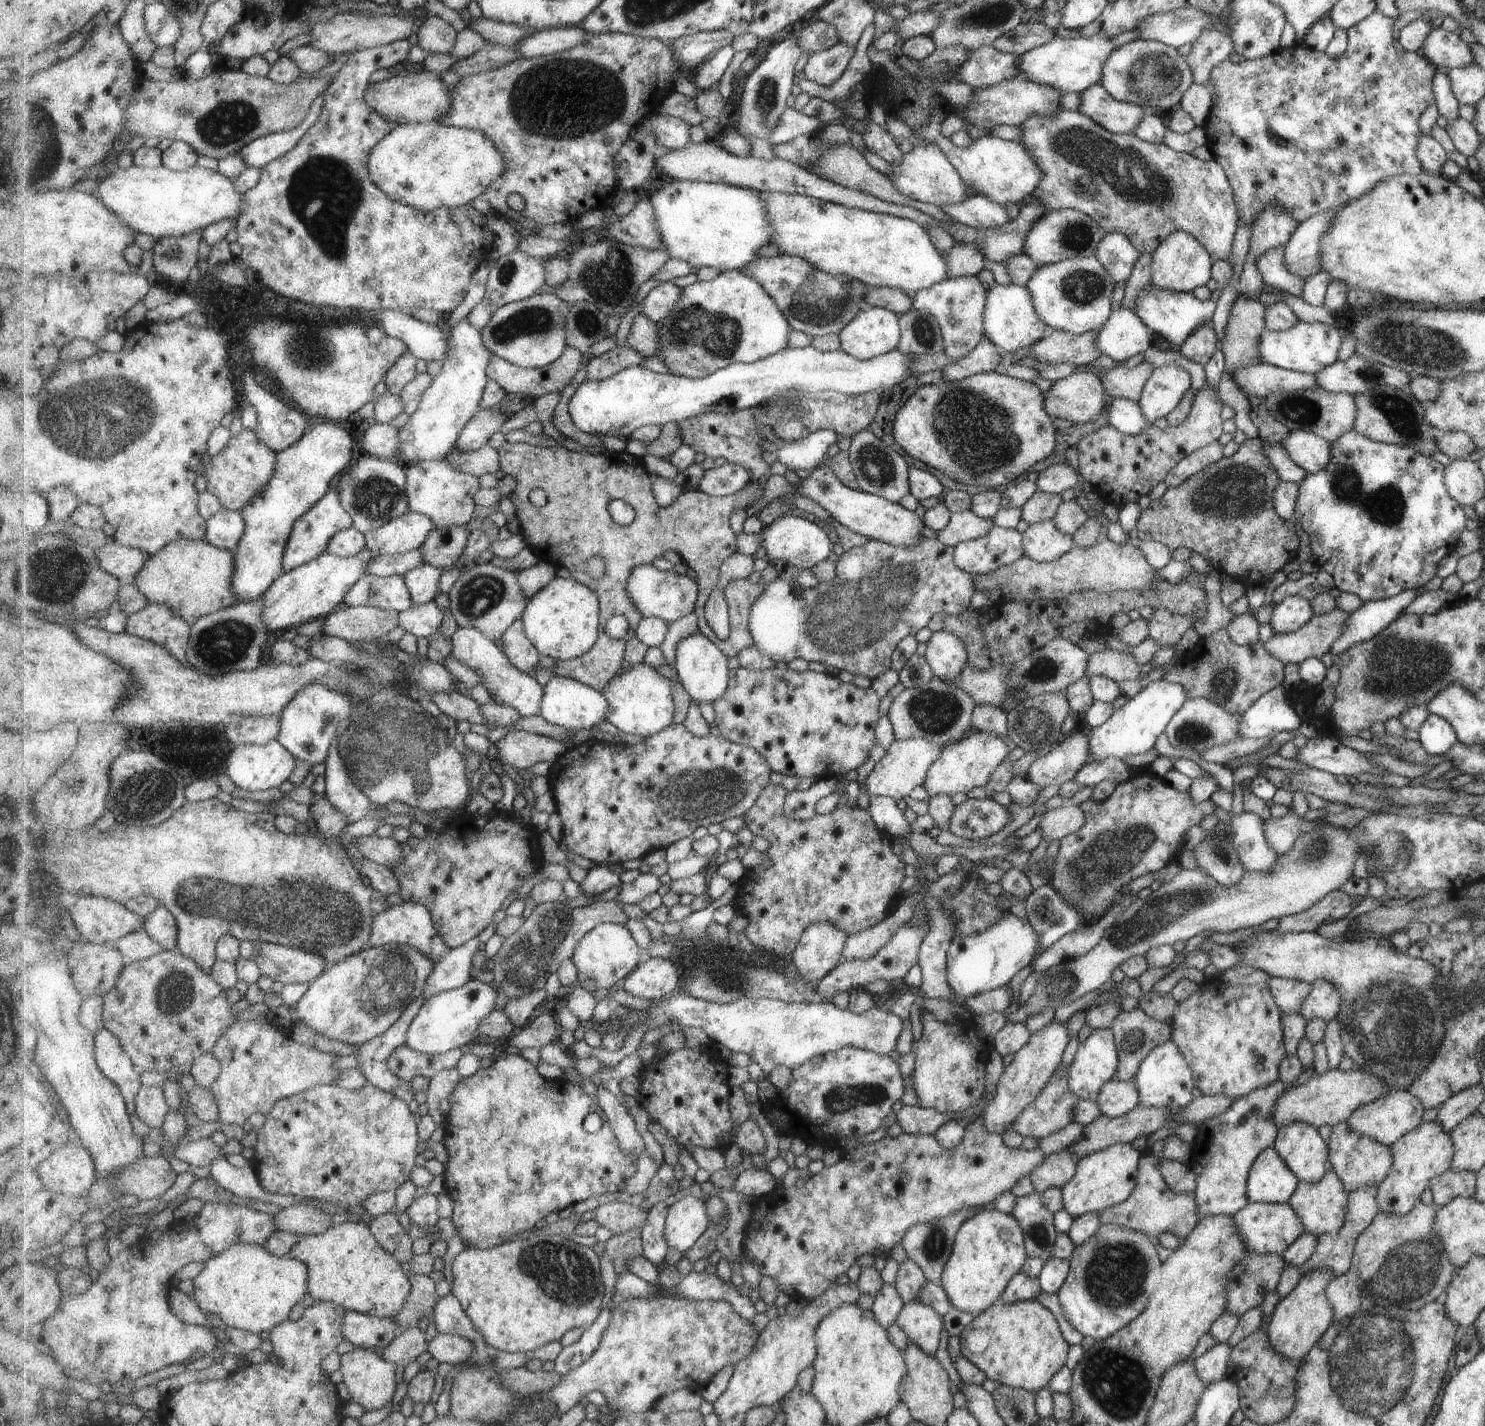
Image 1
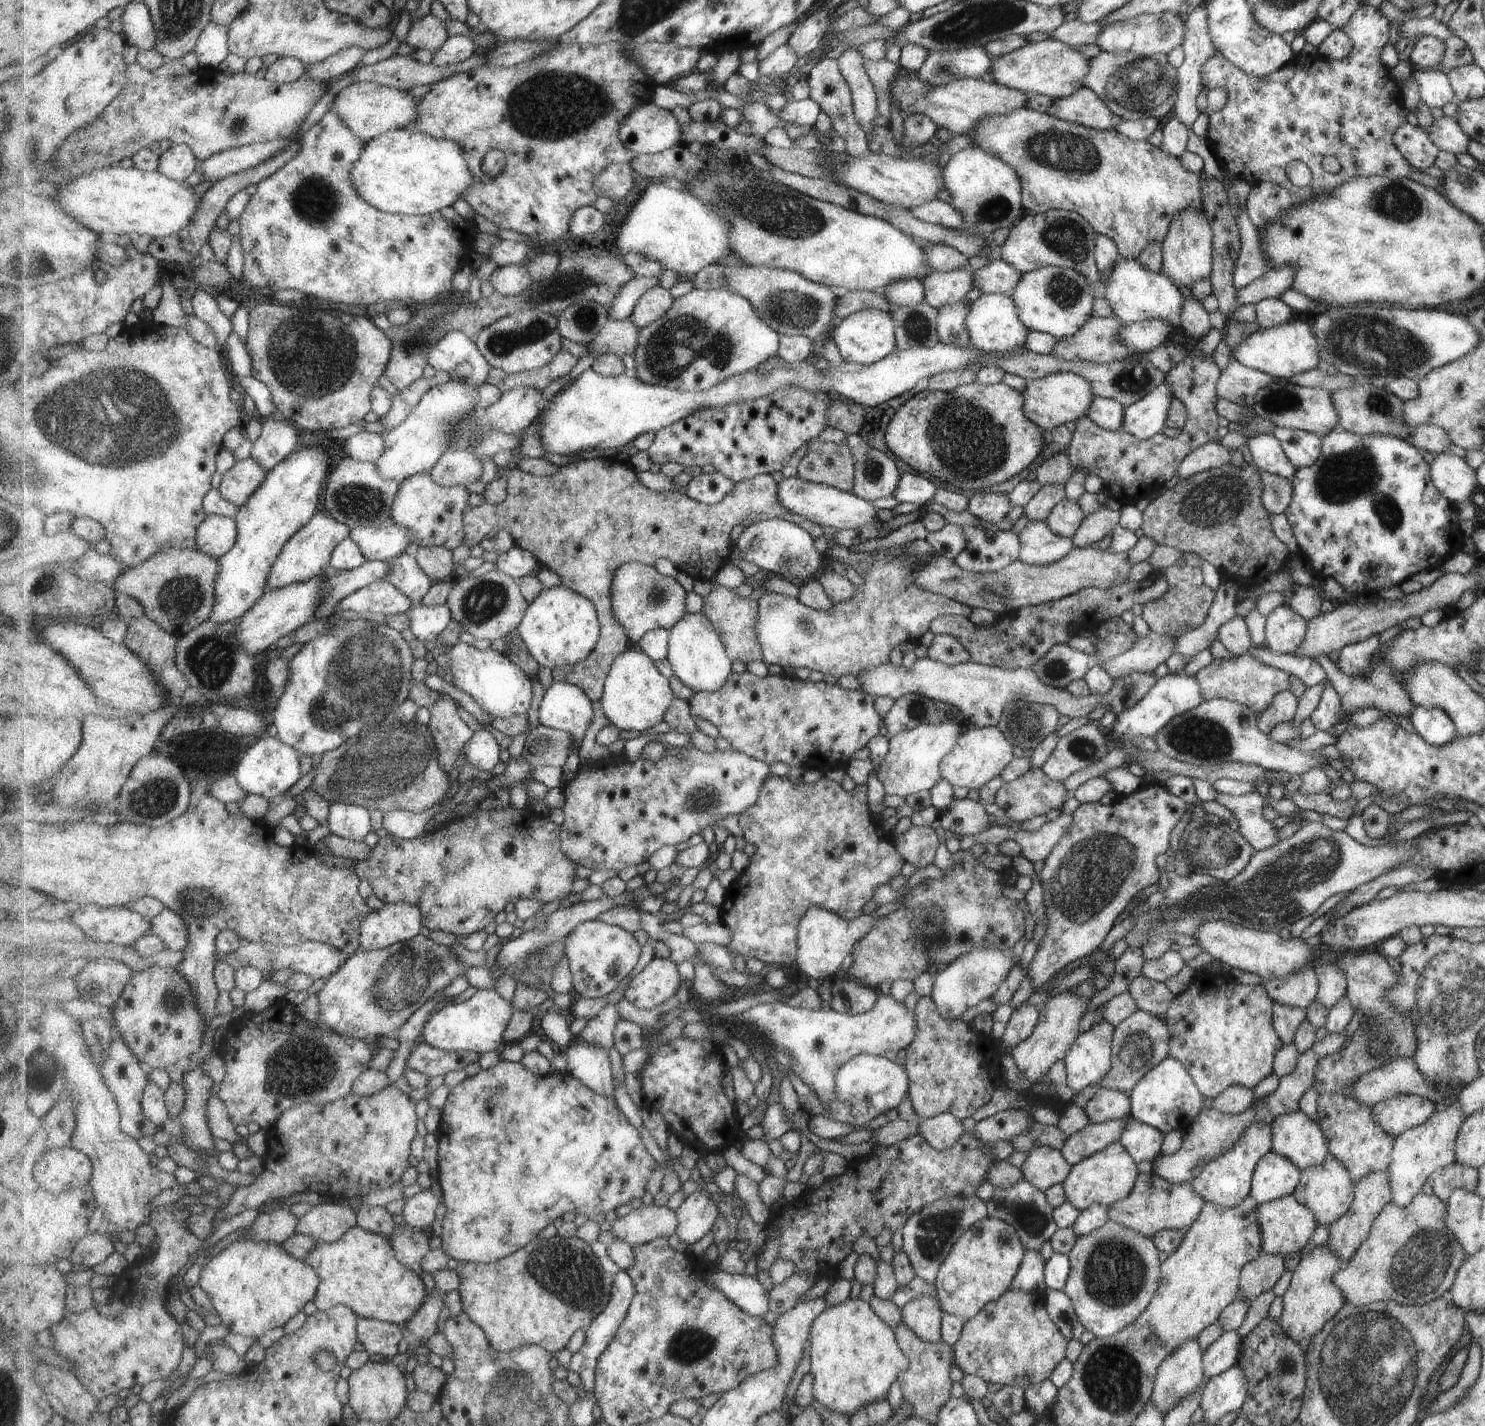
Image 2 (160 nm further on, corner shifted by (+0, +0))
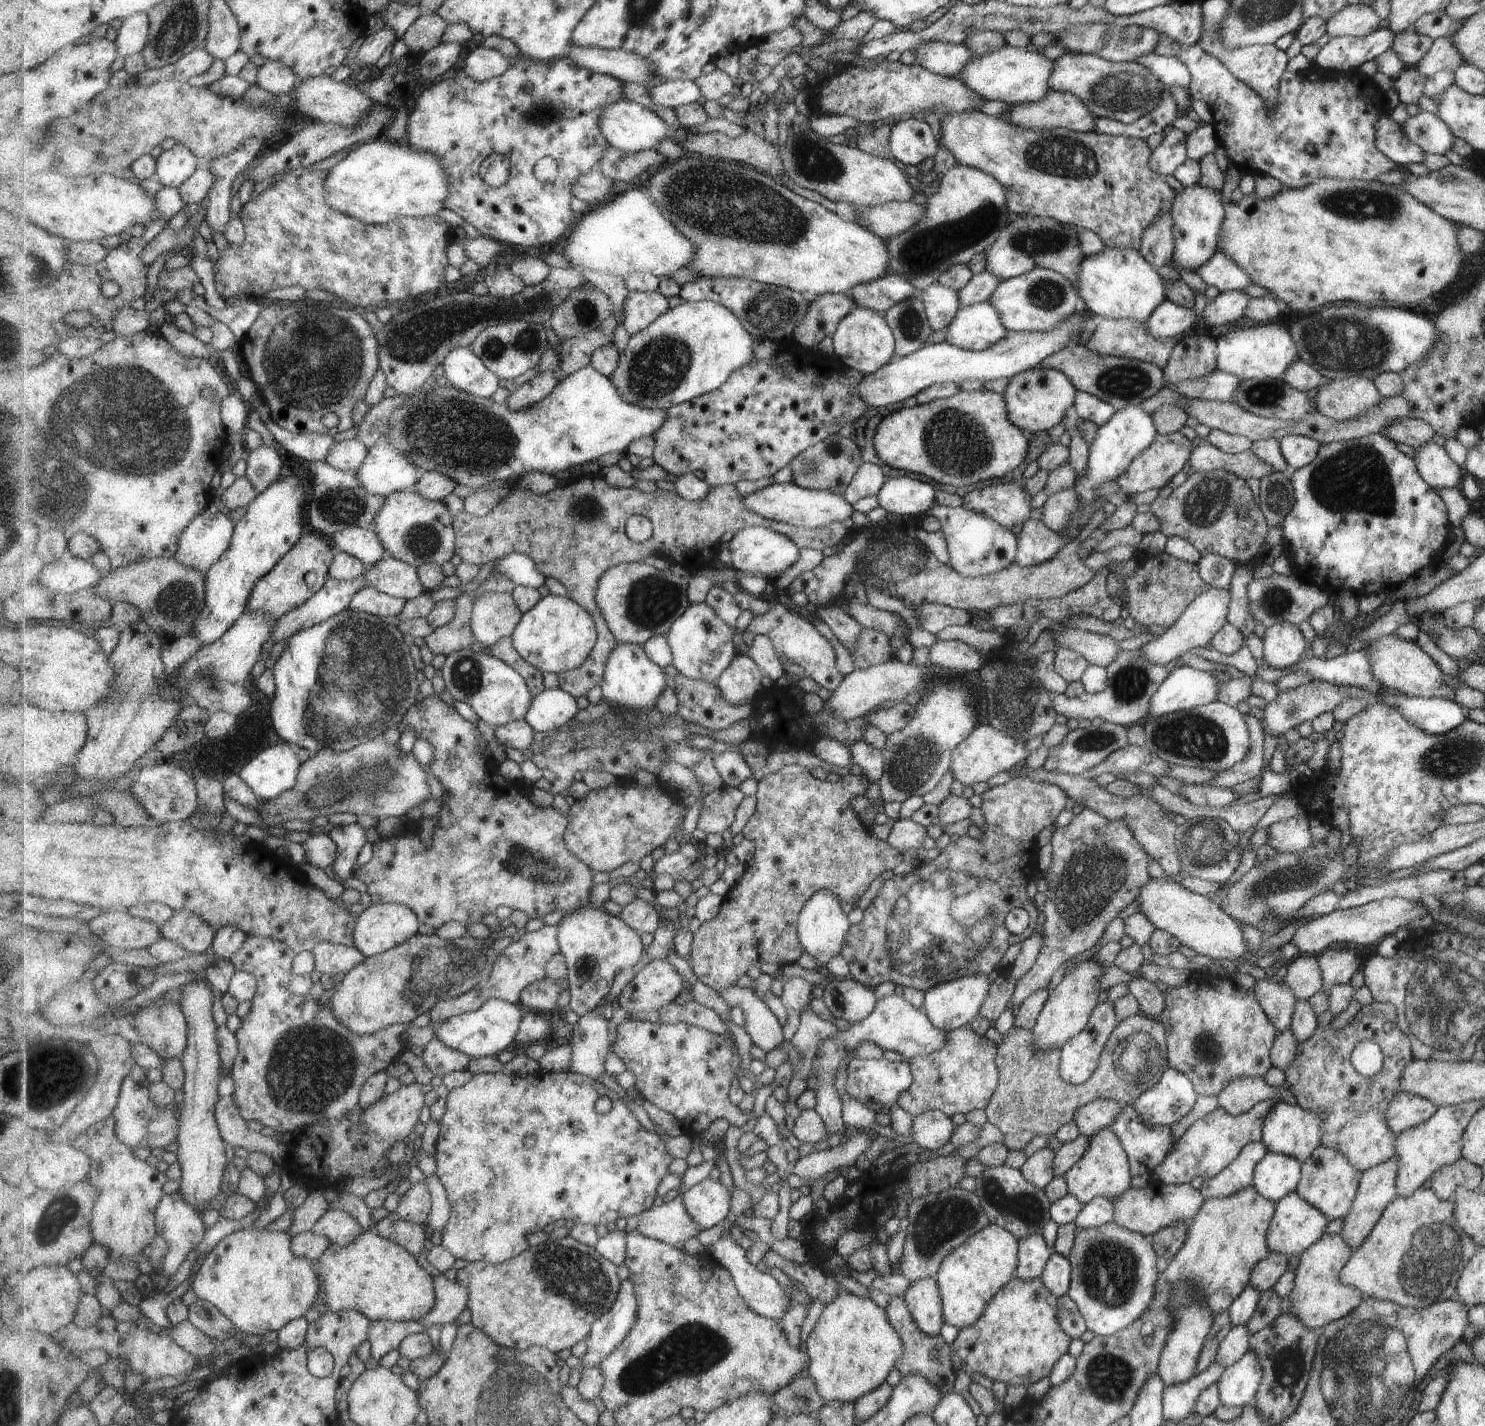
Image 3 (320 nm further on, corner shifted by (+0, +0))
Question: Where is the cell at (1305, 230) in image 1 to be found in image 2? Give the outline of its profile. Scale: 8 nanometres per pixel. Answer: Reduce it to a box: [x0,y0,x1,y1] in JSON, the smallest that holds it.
[1237,265,1297,306]

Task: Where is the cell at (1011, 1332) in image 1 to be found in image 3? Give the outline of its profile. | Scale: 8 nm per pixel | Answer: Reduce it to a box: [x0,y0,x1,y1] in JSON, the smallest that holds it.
[951,1277,1070,1385]

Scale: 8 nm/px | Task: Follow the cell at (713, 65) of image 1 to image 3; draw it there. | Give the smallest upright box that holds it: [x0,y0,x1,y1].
[649,79,702,109]

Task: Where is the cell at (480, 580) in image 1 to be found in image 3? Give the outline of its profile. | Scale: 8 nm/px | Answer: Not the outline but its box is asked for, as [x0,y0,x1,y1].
[472,593,523,648]

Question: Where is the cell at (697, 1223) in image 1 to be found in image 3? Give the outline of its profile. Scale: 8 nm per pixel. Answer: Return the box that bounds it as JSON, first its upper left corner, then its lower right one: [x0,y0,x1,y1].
[684,1178,731,1230]

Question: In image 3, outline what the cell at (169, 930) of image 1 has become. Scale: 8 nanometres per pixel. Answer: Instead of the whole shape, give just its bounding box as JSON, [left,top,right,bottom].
[161,909,216,954]

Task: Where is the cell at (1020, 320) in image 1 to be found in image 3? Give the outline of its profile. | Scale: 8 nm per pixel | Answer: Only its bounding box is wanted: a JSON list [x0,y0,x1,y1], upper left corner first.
[944,301,1007,351]

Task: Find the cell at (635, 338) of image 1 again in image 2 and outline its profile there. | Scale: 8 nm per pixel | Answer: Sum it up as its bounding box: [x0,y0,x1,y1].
[587,319,642,357]

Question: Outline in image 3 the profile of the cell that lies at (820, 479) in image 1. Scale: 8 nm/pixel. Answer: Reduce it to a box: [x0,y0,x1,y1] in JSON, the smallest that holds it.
[744,482,853,529]

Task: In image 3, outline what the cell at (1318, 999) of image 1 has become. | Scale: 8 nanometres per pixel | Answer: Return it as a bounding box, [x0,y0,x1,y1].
[1316,946,1359,994]

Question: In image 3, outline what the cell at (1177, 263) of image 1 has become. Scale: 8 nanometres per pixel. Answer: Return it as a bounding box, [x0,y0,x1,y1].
[1169,183,1225,272]

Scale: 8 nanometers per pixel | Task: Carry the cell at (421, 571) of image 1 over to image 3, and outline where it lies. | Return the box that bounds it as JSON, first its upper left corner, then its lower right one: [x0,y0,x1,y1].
[366,555,427,601]

